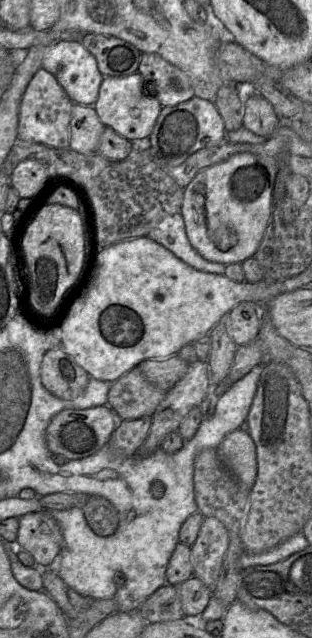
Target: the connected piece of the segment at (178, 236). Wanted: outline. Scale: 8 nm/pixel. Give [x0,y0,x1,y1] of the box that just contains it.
[147,213,225,275]

